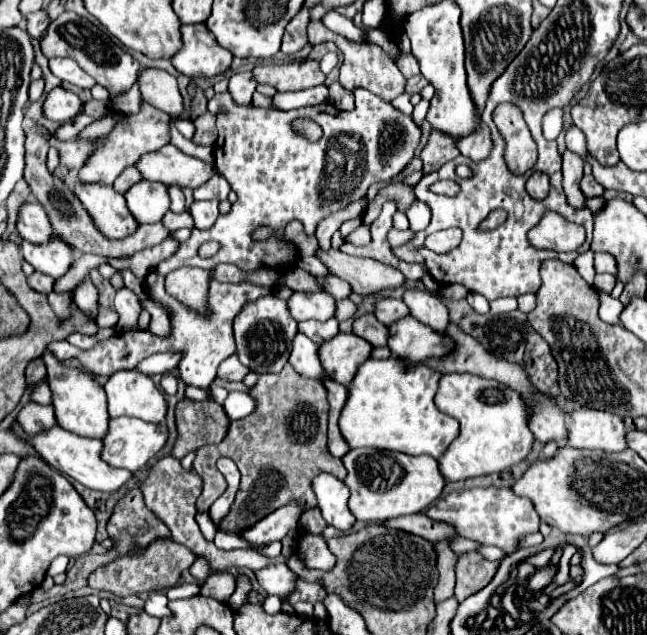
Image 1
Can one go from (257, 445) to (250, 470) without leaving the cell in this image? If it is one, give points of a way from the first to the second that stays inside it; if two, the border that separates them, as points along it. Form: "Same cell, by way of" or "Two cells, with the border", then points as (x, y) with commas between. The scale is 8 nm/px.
Same cell, by way of (247, 459)

